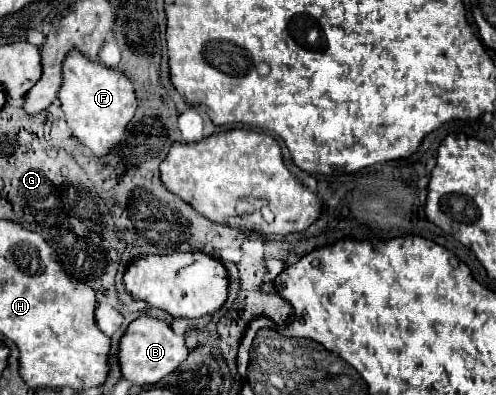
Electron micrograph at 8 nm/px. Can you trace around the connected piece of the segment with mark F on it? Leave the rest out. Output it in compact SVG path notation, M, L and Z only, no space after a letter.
M79 49L69 51L63 61L63 83L57 95L73 135L97 157L107 155L111 147L123 139L123 131L135 115L137 107L133 83L129 77L119 69L99 63L97 59L89 59Z

